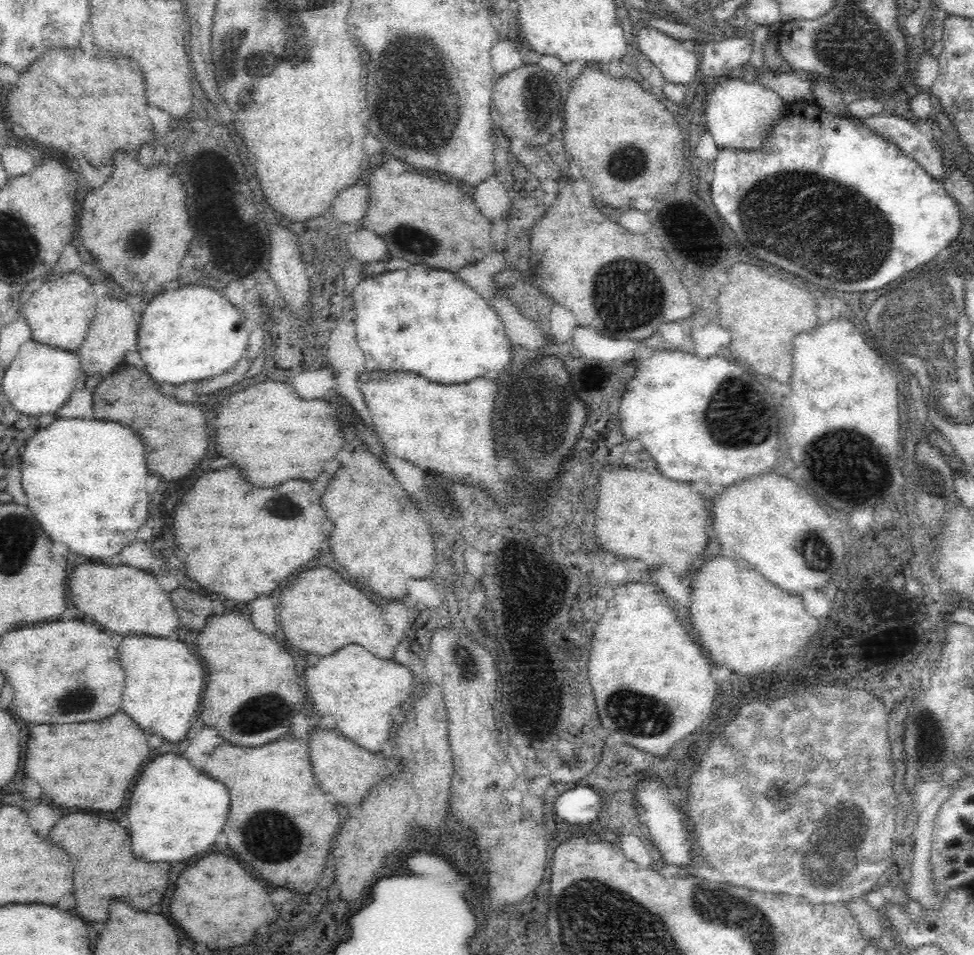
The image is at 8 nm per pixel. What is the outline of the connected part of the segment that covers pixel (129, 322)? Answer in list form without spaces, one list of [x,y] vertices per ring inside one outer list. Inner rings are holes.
[[[100,289],[96,315],[91,322],[84,342],[76,348],[76,353],[80,358],[81,371],[86,376],[100,373],[102,373],[102,376],[106,376],[114,372],[120,364],[126,364],[123,360],[124,353],[134,351],[136,348],[137,326],[132,309],[124,302],[124,298]]]

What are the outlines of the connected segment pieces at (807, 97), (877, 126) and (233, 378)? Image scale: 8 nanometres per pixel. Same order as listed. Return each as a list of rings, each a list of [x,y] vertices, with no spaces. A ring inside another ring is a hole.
[[[784,68],[781,73],[765,71],[756,74],[756,81],[766,88],[774,90],[780,97],[791,103],[818,105],[818,97],[812,89],[810,78],[800,77],[799,74]]]
[[[904,111],[894,114],[878,113],[860,120],[872,135],[887,140],[913,158],[934,179],[941,180],[942,161],[933,141],[923,135]]]
[[[248,350],[242,355],[242,358],[231,366],[228,370],[212,376],[212,378],[206,378],[206,380],[194,380],[194,382],[188,382],[188,388],[196,394],[206,394],[206,392],[216,392],[220,388],[226,388],[226,386],[232,386],[240,380],[244,380],[248,368],[250,368],[252,358],[248,355]]]

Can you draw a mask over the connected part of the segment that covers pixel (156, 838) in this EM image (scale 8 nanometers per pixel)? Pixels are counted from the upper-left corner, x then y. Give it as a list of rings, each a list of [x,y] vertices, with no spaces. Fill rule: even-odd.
[[[172,752],[150,760],[136,780],[140,782],[134,788],[128,810],[130,844],[136,858],[146,862],[181,862],[214,844],[230,804],[225,784]]]

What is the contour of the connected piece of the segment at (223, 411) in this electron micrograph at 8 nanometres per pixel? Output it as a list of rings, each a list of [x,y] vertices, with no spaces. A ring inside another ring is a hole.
[[[268,380],[232,392],[218,404],[214,440],[218,454],[230,458],[232,466],[244,476],[250,486],[272,488],[274,484],[282,484],[292,478],[310,480],[312,476],[316,476],[322,466],[345,445],[346,434],[342,428],[336,420],[336,410],[325,399],[302,400],[296,396],[296,392],[292,392],[288,384]],[[300,450],[304,450],[304,454],[308,456],[306,460],[300,460]]]

